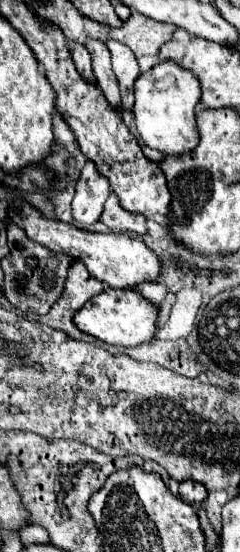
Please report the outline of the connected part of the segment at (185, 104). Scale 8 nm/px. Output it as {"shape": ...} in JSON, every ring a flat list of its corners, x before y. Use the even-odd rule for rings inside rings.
{"shape":[[161,61,153,65,149,71,141,73,135,81,135,105,133,105,133,115,135,115,135,125,141,135,141,139,153,147,159,149,165,155,179,155,197,145,197,127,195,127,195,105,201,99,201,85,197,77,189,69,181,69,181,65,173,61]]}

